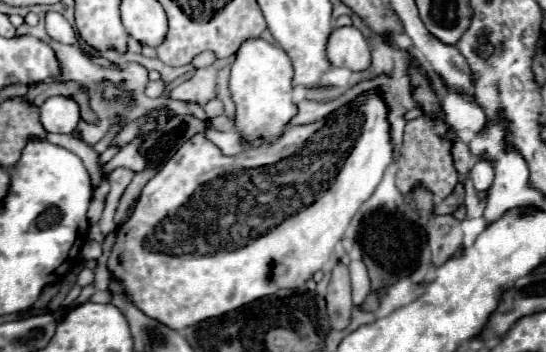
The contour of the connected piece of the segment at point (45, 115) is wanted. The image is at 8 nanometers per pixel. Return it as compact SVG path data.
M49 97L41 105L41 123L51 133L73 133L79 123L79 105L69 97Z

